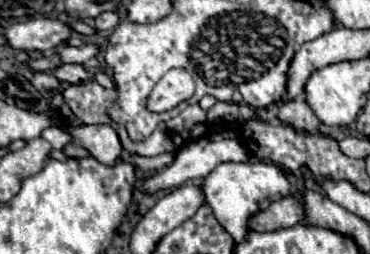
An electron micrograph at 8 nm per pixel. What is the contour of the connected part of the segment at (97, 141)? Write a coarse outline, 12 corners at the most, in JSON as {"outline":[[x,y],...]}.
{"outline":[[110,125],[68,127],[74,141],[100,163],[122,159],[122,143]]}

